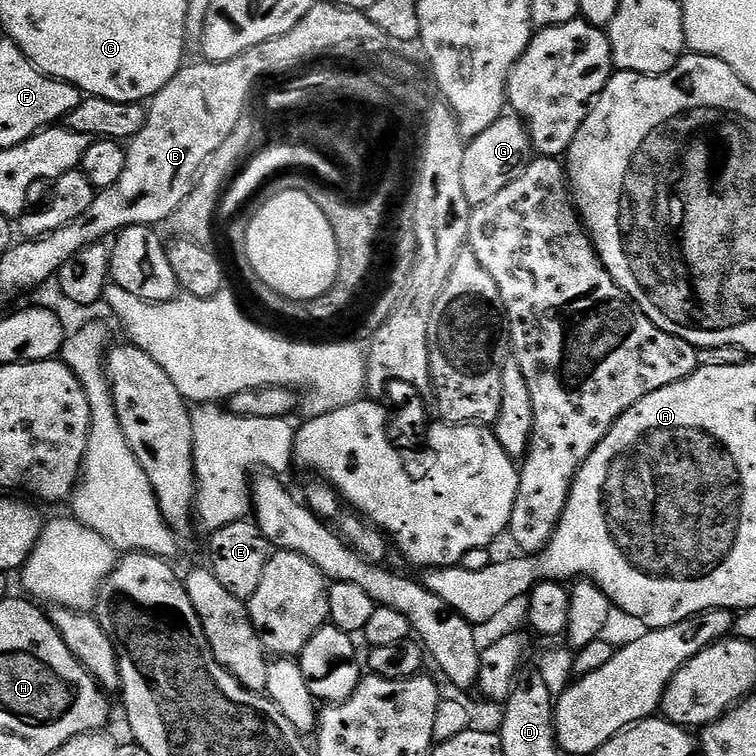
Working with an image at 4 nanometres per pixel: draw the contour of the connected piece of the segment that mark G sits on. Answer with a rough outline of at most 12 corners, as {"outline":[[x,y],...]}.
{"outline":[[499,116],[465,143],[462,190],[472,205],[526,170],[528,125]]}

